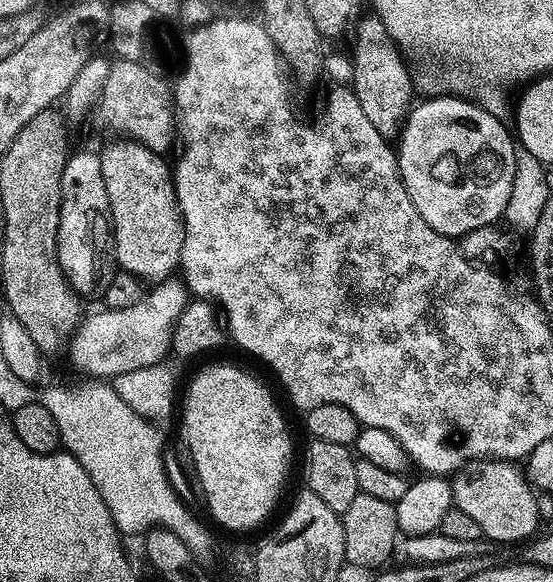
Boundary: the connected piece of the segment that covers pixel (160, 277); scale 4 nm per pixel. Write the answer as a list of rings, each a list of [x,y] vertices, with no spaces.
[[[111,141],[99,155],[109,197],[116,264],[147,285],[170,280],[181,257],[183,218],[175,200],[172,170],[163,164],[163,159],[162,154],[149,150],[144,143],[130,141]]]

